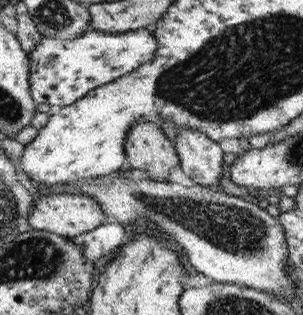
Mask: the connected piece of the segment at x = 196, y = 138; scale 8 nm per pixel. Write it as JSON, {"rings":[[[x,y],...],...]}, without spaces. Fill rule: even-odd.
{"rings":[[[180,128],[176,136],[180,165],[194,184],[218,187],[224,152],[217,141],[192,128]]]}

